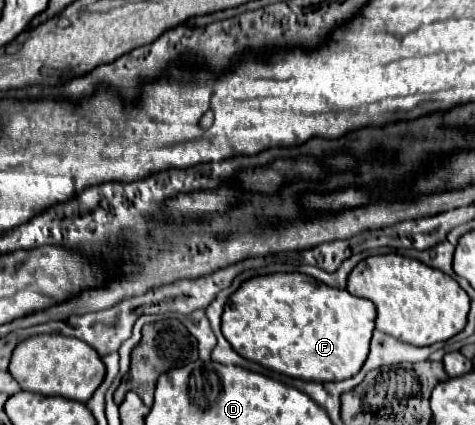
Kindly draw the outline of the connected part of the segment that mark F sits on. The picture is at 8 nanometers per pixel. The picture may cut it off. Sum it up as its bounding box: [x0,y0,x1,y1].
[221,272,375,381]

